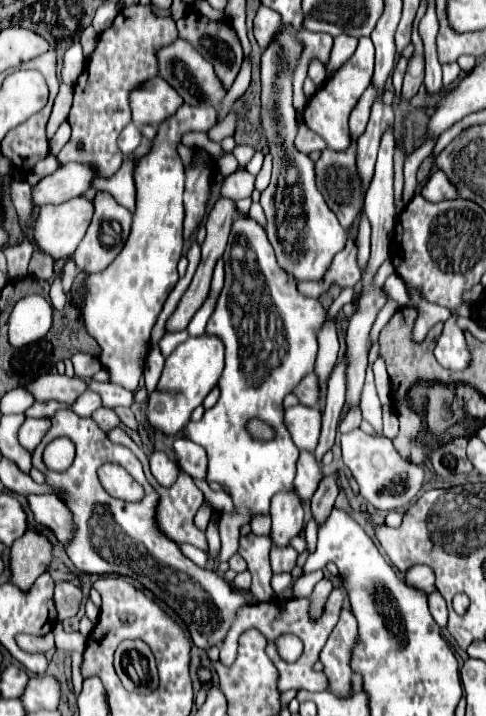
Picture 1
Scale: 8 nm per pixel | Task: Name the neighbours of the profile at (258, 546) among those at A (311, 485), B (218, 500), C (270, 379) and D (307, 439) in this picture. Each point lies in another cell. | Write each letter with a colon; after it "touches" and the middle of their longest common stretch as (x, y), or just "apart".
A: apart
B: apart
C: touches (238, 544)
D: apart

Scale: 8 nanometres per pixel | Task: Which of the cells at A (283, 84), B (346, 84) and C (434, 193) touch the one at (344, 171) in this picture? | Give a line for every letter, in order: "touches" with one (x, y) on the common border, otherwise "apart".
A: touches (325, 200)
B: touches (340, 150)
C: apart

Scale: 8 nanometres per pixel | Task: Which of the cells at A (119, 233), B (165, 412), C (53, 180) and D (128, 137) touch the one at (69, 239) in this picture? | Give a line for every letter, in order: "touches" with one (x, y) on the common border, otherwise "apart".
A: touches (86, 230)
B: apart
C: touches (59, 203)
D: apart

